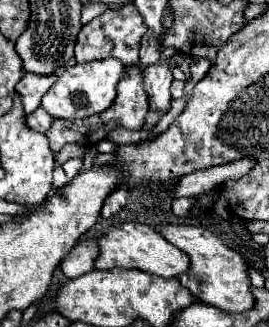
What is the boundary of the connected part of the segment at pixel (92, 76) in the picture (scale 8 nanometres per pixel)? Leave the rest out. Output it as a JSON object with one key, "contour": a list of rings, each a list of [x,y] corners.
{"contour":[[[115,57],[95,61],[95,63],[71,65],[71,67],[61,71],[59,79],[51,85],[47,95],[43,95],[41,105],[53,117],[63,117],[63,119],[89,117],[89,115],[101,113],[101,111],[105,111],[105,109],[109,109],[113,105],[113,101],[117,97],[117,83],[125,77],[125,71],[127,71],[127,67]]]}

